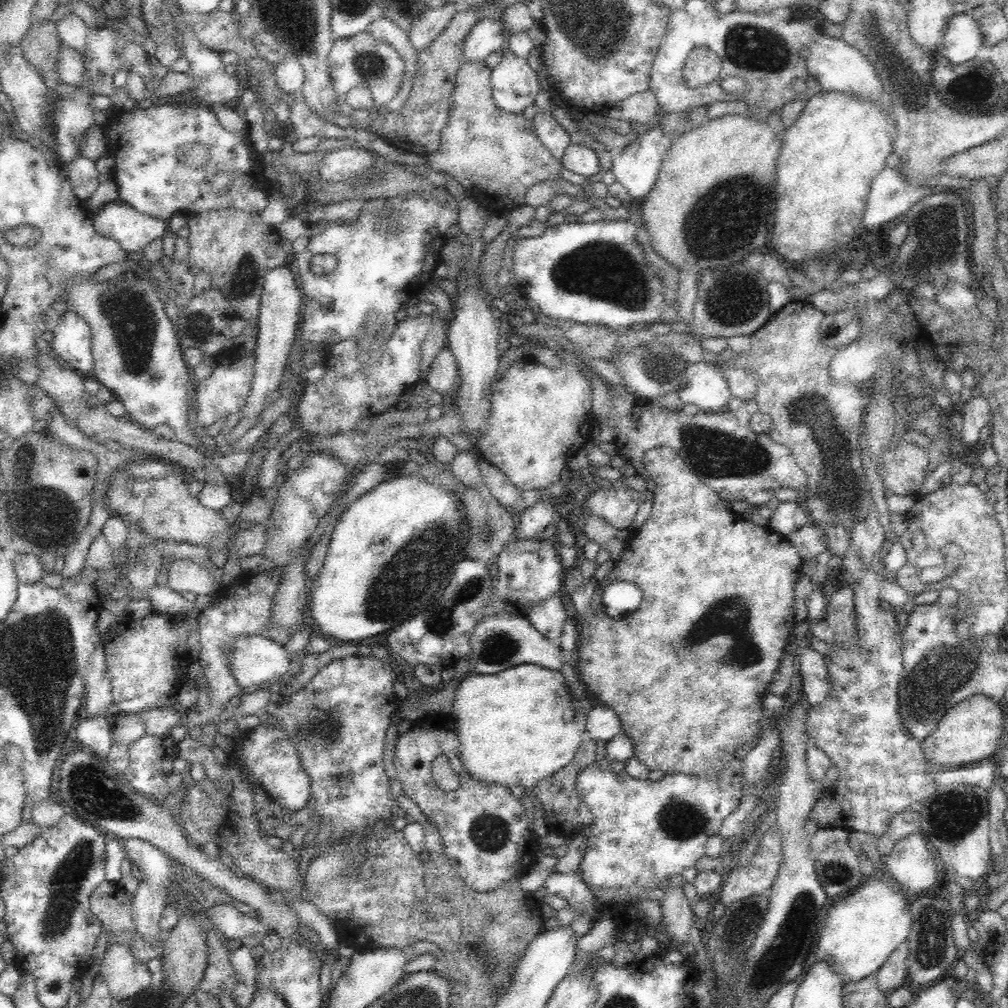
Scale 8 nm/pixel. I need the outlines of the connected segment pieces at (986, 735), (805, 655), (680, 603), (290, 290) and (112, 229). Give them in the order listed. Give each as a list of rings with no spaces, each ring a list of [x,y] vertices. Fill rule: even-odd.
[[[972,695],[951,706],[938,725],[924,740],[921,747],[926,760],[936,767],[960,768],[965,764],[980,762],[999,752],[999,742],[1003,738],[1005,713],[998,701],[986,695]]]
[[[808,643],[806,646],[802,645],[799,668],[806,702],[810,706],[820,704],[832,688],[832,679],[828,679],[825,655],[812,649]]]
[[[659,447],[652,448],[644,456],[644,467],[649,474],[652,485],[650,498],[654,501],[652,514],[646,522],[636,530],[627,534],[627,544],[614,564],[613,570],[598,584],[592,600],[590,600],[589,610],[584,616],[578,616],[579,640],[577,644],[578,664],[576,674],[583,686],[590,692],[599,696],[599,700],[604,705],[614,709],[623,727],[623,732],[632,738],[634,743],[634,756],[638,757],[649,770],[662,770],[665,775],[683,772],[684,774],[696,775],[700,777],[716,778],[720,776],[727,764],[736,756],[736,748],[742,748],[758,738],[765,727],[765,718],[762,714],[764,709],[762,701],[766,696],[771,678],[780,664],[787,645],[791,642],[792,629],[796,614],[794,613],[794,591],[797,580],[802,573],[800,564],[804,560],[800,557],[798,549],[792,545],[786,536],[778,531],[770,530],[768,526],[756,526],[748,518],[743,518],[740,513],[735,513],[732,508],[726,506],[726,501],[712,491],[706,484],[703,484],[690,469],[685,461],[672,448]],[[625,581],[637,584],[644,590],[644,600],[642,606],[633,612],[627,619],[610,619],[606,616],[602,606],[602,592],[606,586],[614,582]]]
[[[291,263],[273,268],[266,273],[263,292],[257,318],[257,339],[255,349],[255,363],[253,366],[253,381],[250,394],[243,408],[244,418],[258,419],[264,409],[264,401],[280,384],[287,379],[287,360],[291,349],[299,343],[296,337],[300,309],[303,306],[303,297],[295,285],[295,270]]]
[[[123,202],[105,204],[92,220],[96,232],[117,240],[122,250],[135,257],[168,231],[164,220],[138,212]]]

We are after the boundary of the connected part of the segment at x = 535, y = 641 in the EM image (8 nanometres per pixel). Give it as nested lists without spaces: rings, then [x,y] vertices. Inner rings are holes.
[[[491,611],[476,623],[470,632],[470,646],[472,647],[472,657],[474,657],[472,672],[483,675],[496,674],[522,663],[537,664],[556,671],[560,670],[560,666],[565,661],[572,662],[570,656],[573,656],[573,654],[564,652],[560,644],[552,643],[548,637],[541,635],[530,624],[527,617],[516,616],[509,612]]]

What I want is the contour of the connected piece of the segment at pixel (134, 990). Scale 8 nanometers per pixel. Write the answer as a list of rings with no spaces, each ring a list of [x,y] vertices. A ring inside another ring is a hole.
[[[115,943],[108,947],[101,965],[100,977],[108,986],[114,1002],[128,1000],[130,996],[144,992],[151,984],[147,964],[136,960],[131,945]]]

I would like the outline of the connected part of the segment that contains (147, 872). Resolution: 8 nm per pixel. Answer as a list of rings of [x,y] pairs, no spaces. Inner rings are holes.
[[[121,838],[120,840],[126,849],[127,859],[138,866],[142,874],[139,888],[133,894],[132,919],[135,930],[149,944],[164,942],[166,934],[160,927],[161,917],[165,906],[169,902],[169,889],[171,882],[177,876],[179,867],[173,860],[156,848],[154,844],[140,840],[140,838]]]

